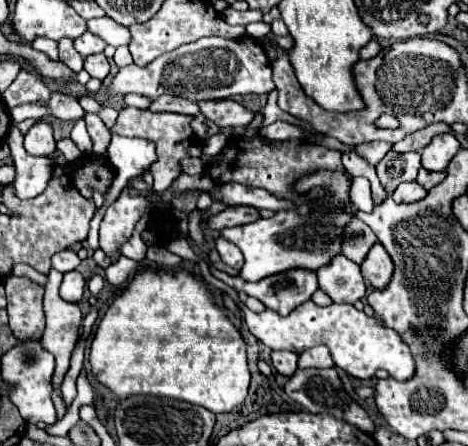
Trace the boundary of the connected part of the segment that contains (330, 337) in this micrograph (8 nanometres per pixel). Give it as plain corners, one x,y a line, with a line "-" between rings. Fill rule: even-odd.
201,260
199,262
200,274
208,284
226,293
235,301
244,313
245,323
249,332
263,342
271,350
291,350
291,352
303,352
313,346
327,346
331,350
331,358
335,366
343,368
355,378
371,378
379,368
387,370
391,378
405,382
415,376
415,360
401,338
399,332
387,328
377,316
367,316
363,310
357,310
353,304
331,304
331,306
317,306
315,302
303,302
297,306
289,316
279,316
277,312
263,310
259,314
251,312
238,298
238,293
227,286
221,280
215,278
208,267
208,264

